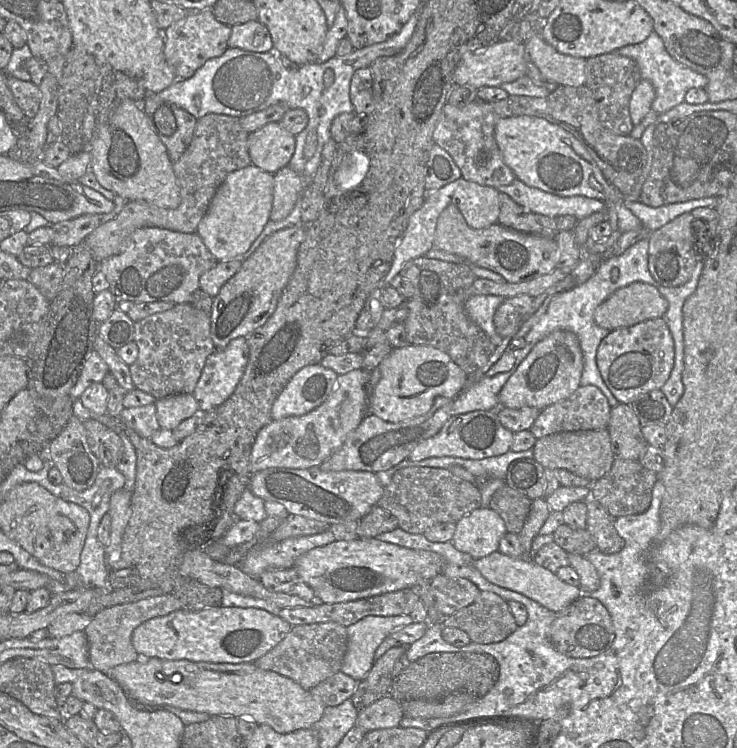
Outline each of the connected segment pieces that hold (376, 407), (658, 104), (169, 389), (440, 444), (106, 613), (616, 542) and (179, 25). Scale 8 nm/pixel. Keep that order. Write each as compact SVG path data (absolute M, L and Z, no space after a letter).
M427 345L393 349L373 374L370 413L387 422L402 422L426 414L437 397L454 399L469 383L467 374L445 352Z
M654 31L643 42L624 46L617 51L621 55L633 59L639 67L641 79L648 80L653 84L656 96L651 110L659 115L684 102L685 94L689 89L705 89L708 84L704 75L676 61L667 52L661 37Z
M176 304L172 309L148 316L134 325L138 357L129 366L135 388L151 394L156 400L173 394L192 394L206 359L215 351L211 339L210 313L191 304Z
M477 410L450 417L436 435L416 446L408 459L420 461L432 457L489 458L508 452L513 439L514 433L502 426L497 410Z
M162 595L111 606L100 611L92 617L92 621L85 629L91 668L108 672L115 666L138 660L140 656L132 644L132 634L135 628L152 618L166 616L179 609L181 609L181 603L175 596Z
M591 495L585 499L587 507L586 529L596 543L596 549L605 554L619 552L625 546L625 540L615 528L615 517Z
M211 9L189 10L189 14L163 31L164 56L177 80L191 78L195 72L211 59L220 57L228 47L231 27L217 21Z

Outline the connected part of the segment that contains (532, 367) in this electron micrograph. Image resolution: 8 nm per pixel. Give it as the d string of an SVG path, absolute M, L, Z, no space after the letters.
M553 331L534 345L506 381L498 395L499 407L543 410L570 396L580 386L582 371L583 354L577 336L569 331Z

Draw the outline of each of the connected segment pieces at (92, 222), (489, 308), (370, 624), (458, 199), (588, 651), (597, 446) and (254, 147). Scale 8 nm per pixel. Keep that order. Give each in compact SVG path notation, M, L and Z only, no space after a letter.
M115 196L112 202L114 203L114 209L109 213L85 214L56 224L50 224L53 230L51 245L74 247L83 242L94 229L115 218L127 201Z
M474 295L464 302L464 309L469 319L485 332L495 346L502 343L503 337L495 330L493 316L504 299L496 295Z
M410 615L366 616L347 627L347 651L341 671L361 681L374 664L374 654L382 641L396 629L413 623Z
M462 177L437 190L427 192L422 206L408 220L405 232L395 248L393 261L383 280L382 288L389 285L391 280L399 275L400 270L408 261L424 256L434 247L437 220L440 213L448 205L455 205L471 228L486 228L498 223L500 212L499 194L500 192L494 187L480 185Z
M581 595L556 613L549 627L549 640L560 653L572 658L594 657L607 651L614 640L614 627L606 607L590 595Z
M607 428L550 434L537 439L532 449L533 458L544 469L566 469L591 482L603 477L611 469L615 459Z
M269 123L249 133L248 151L251 165L275 174L289 166L295 152L296 137L280 123Z

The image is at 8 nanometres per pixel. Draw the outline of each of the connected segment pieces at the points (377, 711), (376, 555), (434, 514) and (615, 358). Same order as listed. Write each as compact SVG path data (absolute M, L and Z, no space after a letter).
M384 696L359 711L355 726L366 732L394 728L400 725L402 718L401 703L391 696Z
M358 537L311 549L300 555L293 567L313 589L316 600L331 604L412 588L418 582L430 582L442 572L443 566L444 560L437 553L401 547L376 537Z
M405 467L405 468L401 468L397 470L394 473L394 475L392 476L391 482L389 483L389 485L387 485L387 487L385 487L384 493L382 497L380 498L380 500L378 501L377 505L387 510L391 514L393 514L398 520L398 527L400 527L404 531L411 533L411 534L423 534L428 528L434 525L437 525L437 524L446 523L446 522L457 523L466 514L481 507L481 492L478 487L478 481L477 483L471 483L469 481L466 481L452 474L447 468Z
M663 317L614 329L602 339L596 362L605 385L619 403L631 404L648 392L661 389L674 365L674 341Z

